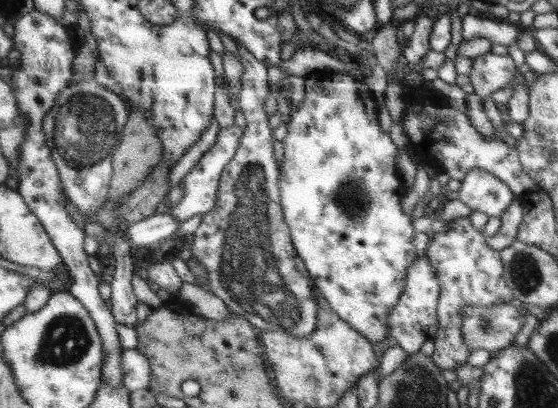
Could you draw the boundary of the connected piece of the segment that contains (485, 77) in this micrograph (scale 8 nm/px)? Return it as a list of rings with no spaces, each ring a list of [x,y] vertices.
[[[486,53],[472,59],[472,68],[468,74],[474,92],[481,97],[490,96],[500,88],[514,88],[517,67],[510,55]]]

